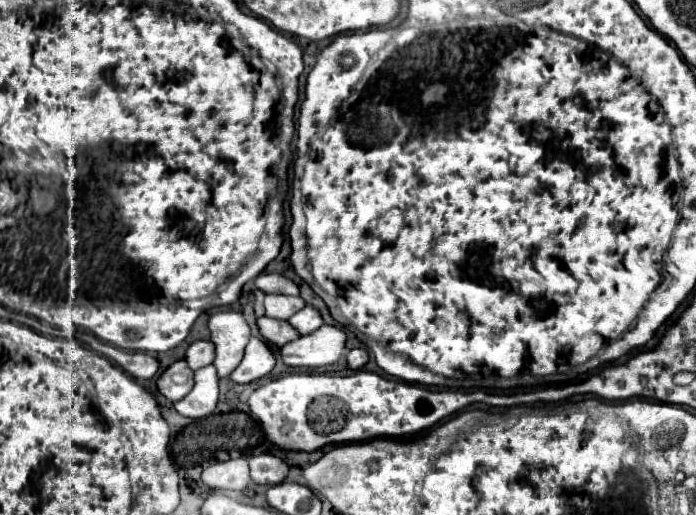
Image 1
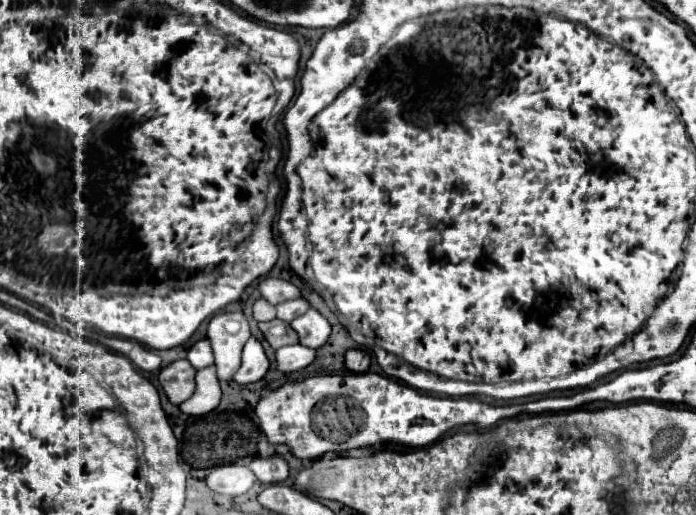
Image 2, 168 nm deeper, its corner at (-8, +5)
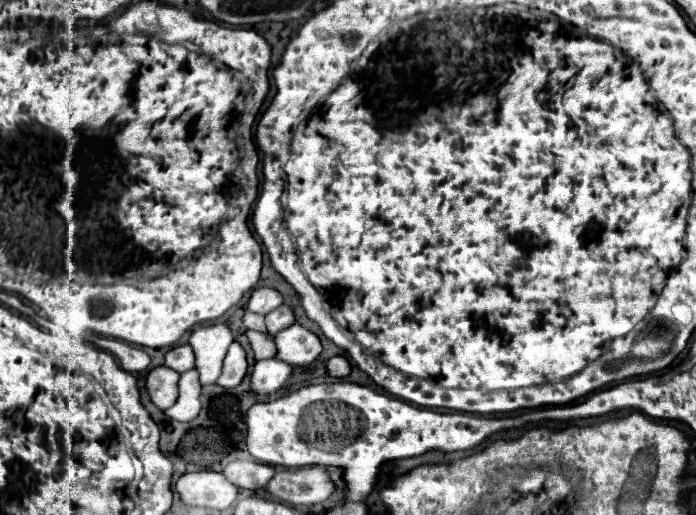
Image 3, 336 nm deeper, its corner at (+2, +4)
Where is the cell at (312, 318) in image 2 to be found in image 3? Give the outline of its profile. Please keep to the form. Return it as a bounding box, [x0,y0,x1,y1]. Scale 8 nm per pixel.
[276,324,322,368]

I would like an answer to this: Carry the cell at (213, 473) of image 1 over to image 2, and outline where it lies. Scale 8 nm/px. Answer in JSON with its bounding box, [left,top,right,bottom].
[206,463,256,497]

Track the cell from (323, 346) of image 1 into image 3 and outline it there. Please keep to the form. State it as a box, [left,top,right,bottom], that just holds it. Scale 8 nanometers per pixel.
[250,358,292,396]

